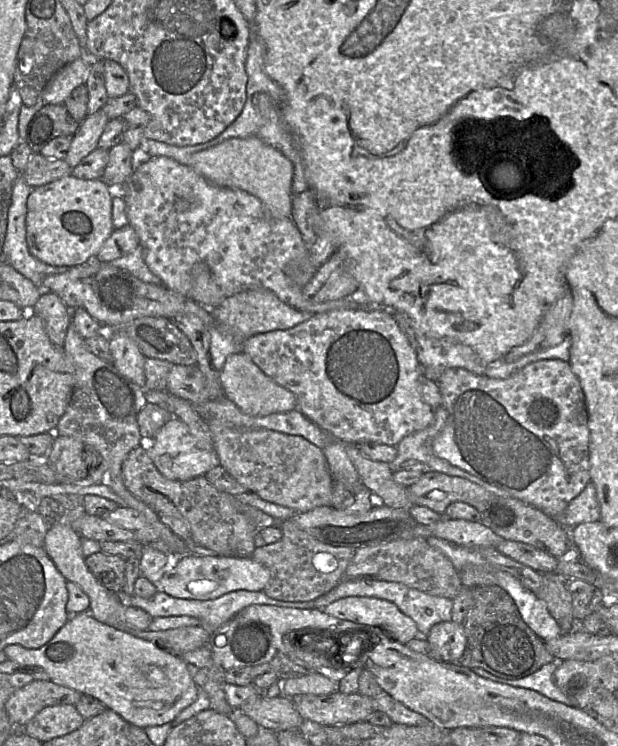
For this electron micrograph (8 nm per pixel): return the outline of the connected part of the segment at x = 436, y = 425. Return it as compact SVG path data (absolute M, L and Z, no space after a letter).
M443 405L434 409L434 421L427 428L404 437L397 447L395 459L389 463L391 470L396 473L403 469L425 472L440 472L450 476L458 476L470 480L483 487L494 496L507 497L508 493L473 474L452 465L436 456L432 442L448 422L449 412Z

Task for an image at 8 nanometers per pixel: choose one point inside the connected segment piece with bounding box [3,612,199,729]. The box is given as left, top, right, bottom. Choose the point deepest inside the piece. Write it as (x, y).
(146, 685)

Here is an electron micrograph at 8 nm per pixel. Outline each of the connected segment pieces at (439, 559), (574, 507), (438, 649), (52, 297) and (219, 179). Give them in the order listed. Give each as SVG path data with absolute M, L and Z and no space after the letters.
M423 537L398 539L356 549L355 556L344 572L344 578L400 582L428 594L449 598L454 598L462 588L459 572L451 561L441 551L430 546L427 538Z
M590 481L584 490L569 503L566 510L555 519L565 528L572 529L581 523L599 521L600 517L596 488Z
M452 620L433 625L426 640L434 653L431 658L452 664L459 664L467 642L463 624Z
M47 292L42 293L31 310L42 319L51 342L62 347L71 322L71 309L56 293Z
M256 136L226 140L193 154L185 165L216 185L243 190L256 196L262 202L265 214L271 218L291 217L293 165L281 151Z

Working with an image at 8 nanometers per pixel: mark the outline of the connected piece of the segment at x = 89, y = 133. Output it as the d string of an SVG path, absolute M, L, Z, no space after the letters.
M99 110L88 115L80 123L79 129L72 136L71 145L64 158L71 167L98 147L99 138L109 121L107 114L103 110Z

